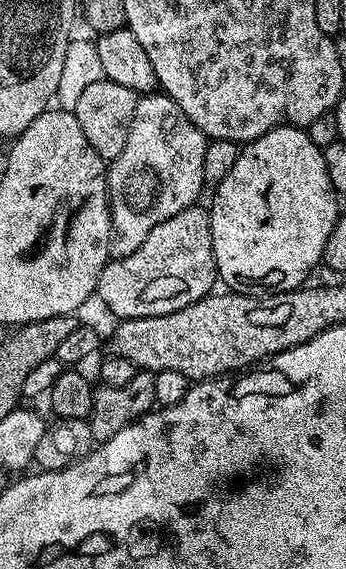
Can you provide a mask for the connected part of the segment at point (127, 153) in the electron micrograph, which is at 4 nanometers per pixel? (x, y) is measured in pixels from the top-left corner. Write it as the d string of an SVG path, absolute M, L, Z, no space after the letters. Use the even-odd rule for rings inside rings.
M154 92L137 99L127 145L107 166L109 179L109 211L113 221L113 258L131 256L147 232L163 220L171 220L175 212L194 205L203 191L203 152L207 145L205 133L164 92Z

